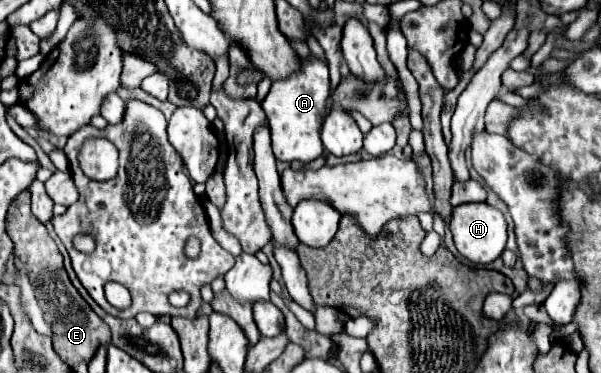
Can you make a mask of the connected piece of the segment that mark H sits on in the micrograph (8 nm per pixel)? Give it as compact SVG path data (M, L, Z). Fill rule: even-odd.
M485 202L455 206L453 216L449 218L449 230L453 234L453 242L455 242L455 248L459 250L459 254L475 264L491 264L505 250L505 242L507 242L505 216L497 208L493 208Z

